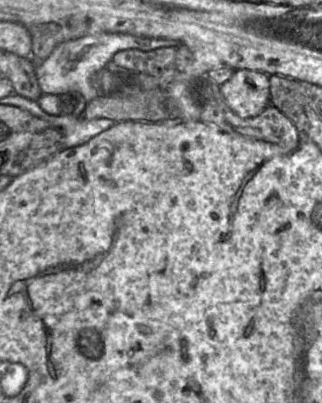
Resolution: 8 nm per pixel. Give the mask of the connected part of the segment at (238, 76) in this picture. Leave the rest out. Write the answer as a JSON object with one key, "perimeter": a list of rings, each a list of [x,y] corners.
{"perimeter":[[[238,69],[219,86],[229,108],[241,118],[259,115],[270,100],[269,76],[265,73]]]}

